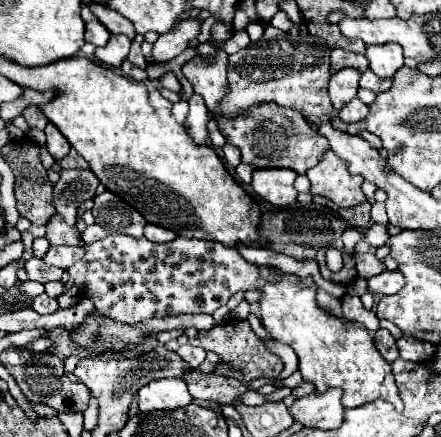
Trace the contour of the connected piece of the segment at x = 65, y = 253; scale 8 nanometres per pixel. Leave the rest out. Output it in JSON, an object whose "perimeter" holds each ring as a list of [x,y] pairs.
{"perimeter":[[[56,245],[50,247],[48,253],[42,257],[44,263],[54,265],[54,267],[70,267],[74,261],[78,261],[84,255],[84,247],[68,247],[68,245]]]}

